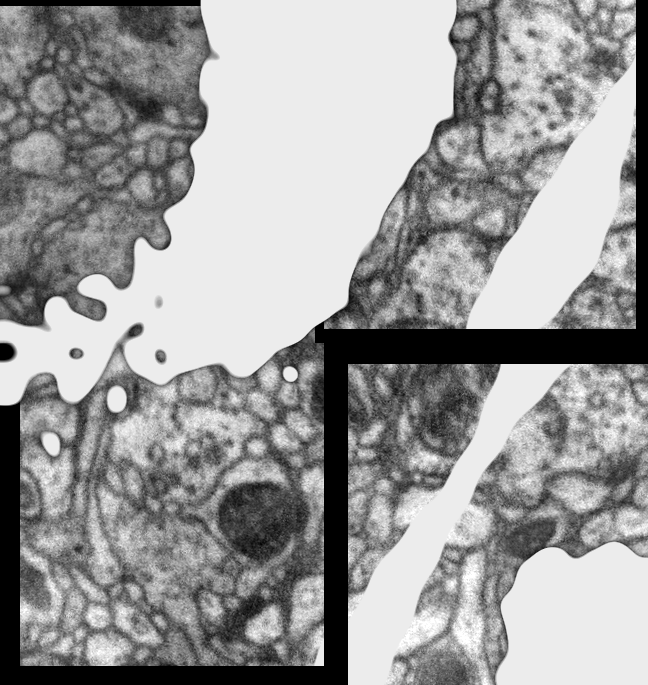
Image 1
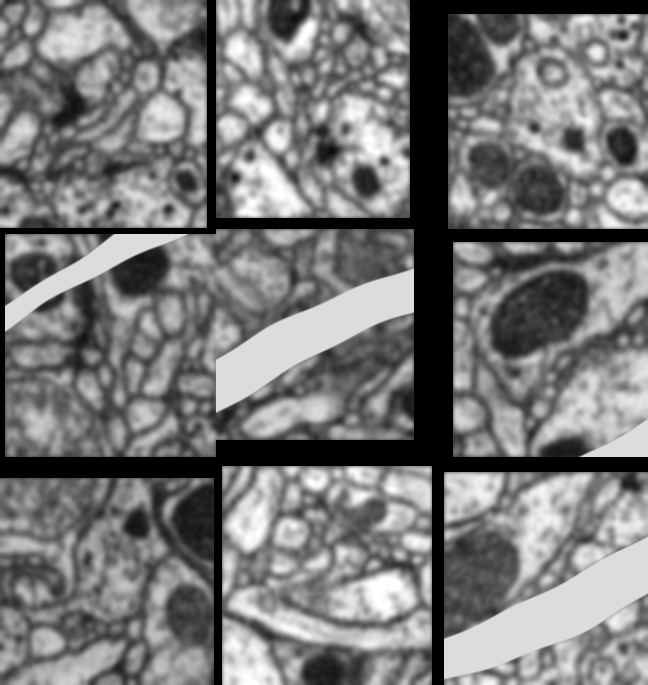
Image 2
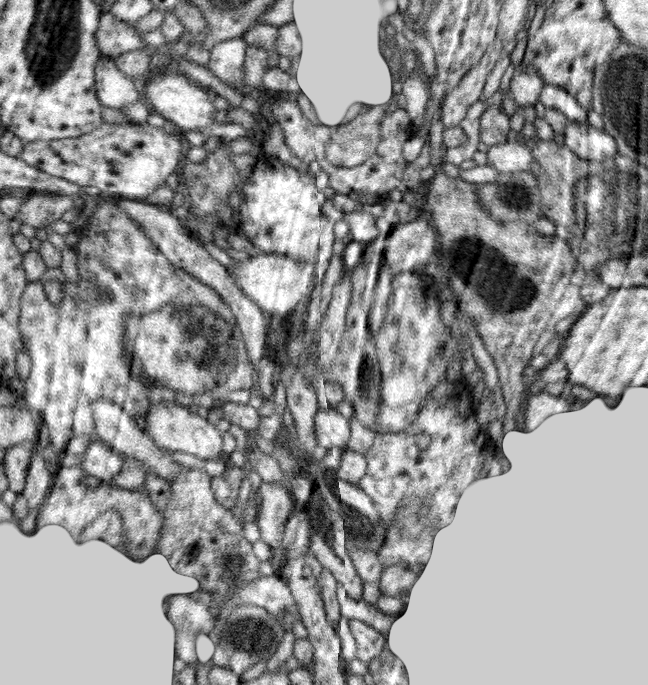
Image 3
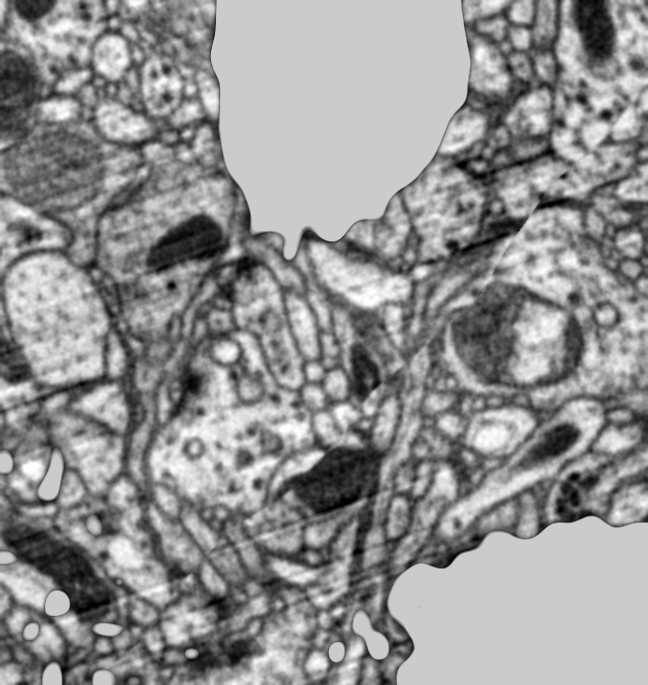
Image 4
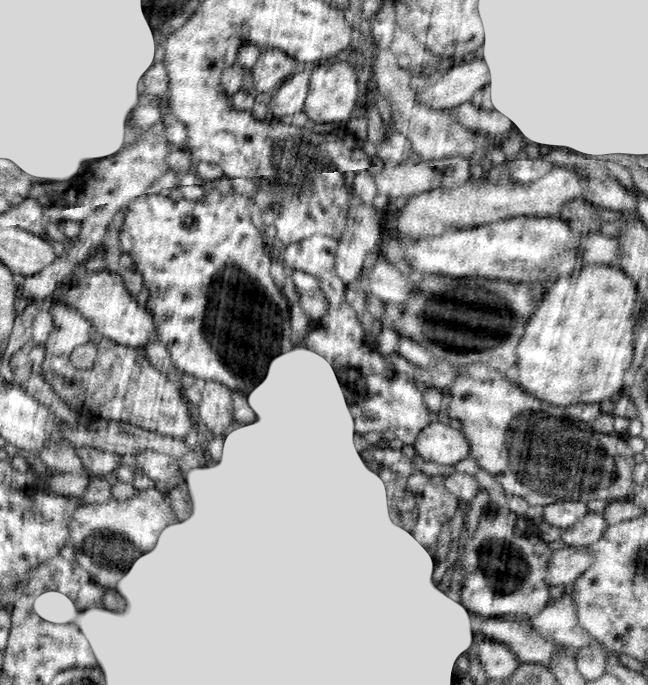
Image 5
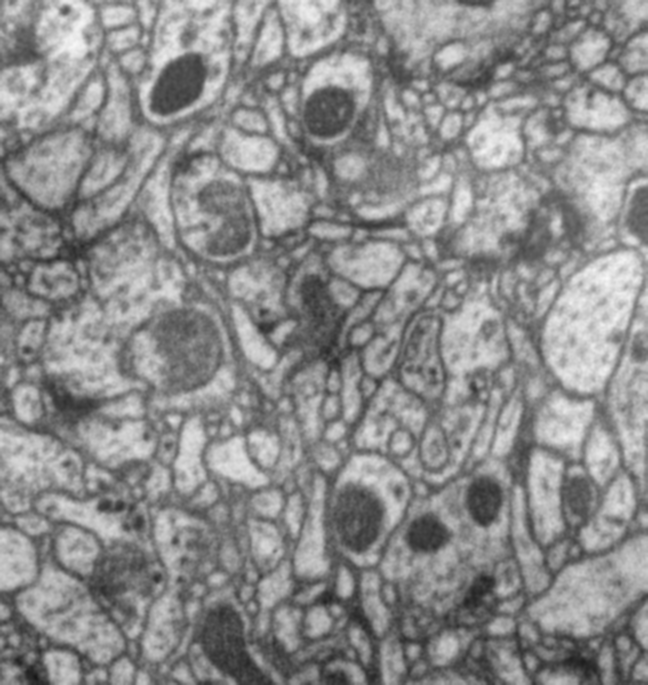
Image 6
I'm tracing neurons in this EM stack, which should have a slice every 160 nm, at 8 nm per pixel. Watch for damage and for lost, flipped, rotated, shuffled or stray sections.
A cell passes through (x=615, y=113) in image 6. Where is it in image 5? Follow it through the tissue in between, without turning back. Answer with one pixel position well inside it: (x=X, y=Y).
(x=409, y=180)

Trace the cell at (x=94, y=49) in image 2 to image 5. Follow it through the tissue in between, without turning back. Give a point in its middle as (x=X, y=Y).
(x=100, y=297)

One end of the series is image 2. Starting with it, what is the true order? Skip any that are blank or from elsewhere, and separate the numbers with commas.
2, 5, 3, 4, 1, 6

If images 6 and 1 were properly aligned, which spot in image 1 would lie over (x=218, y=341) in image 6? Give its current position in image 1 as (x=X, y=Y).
(x=423, y=394)

